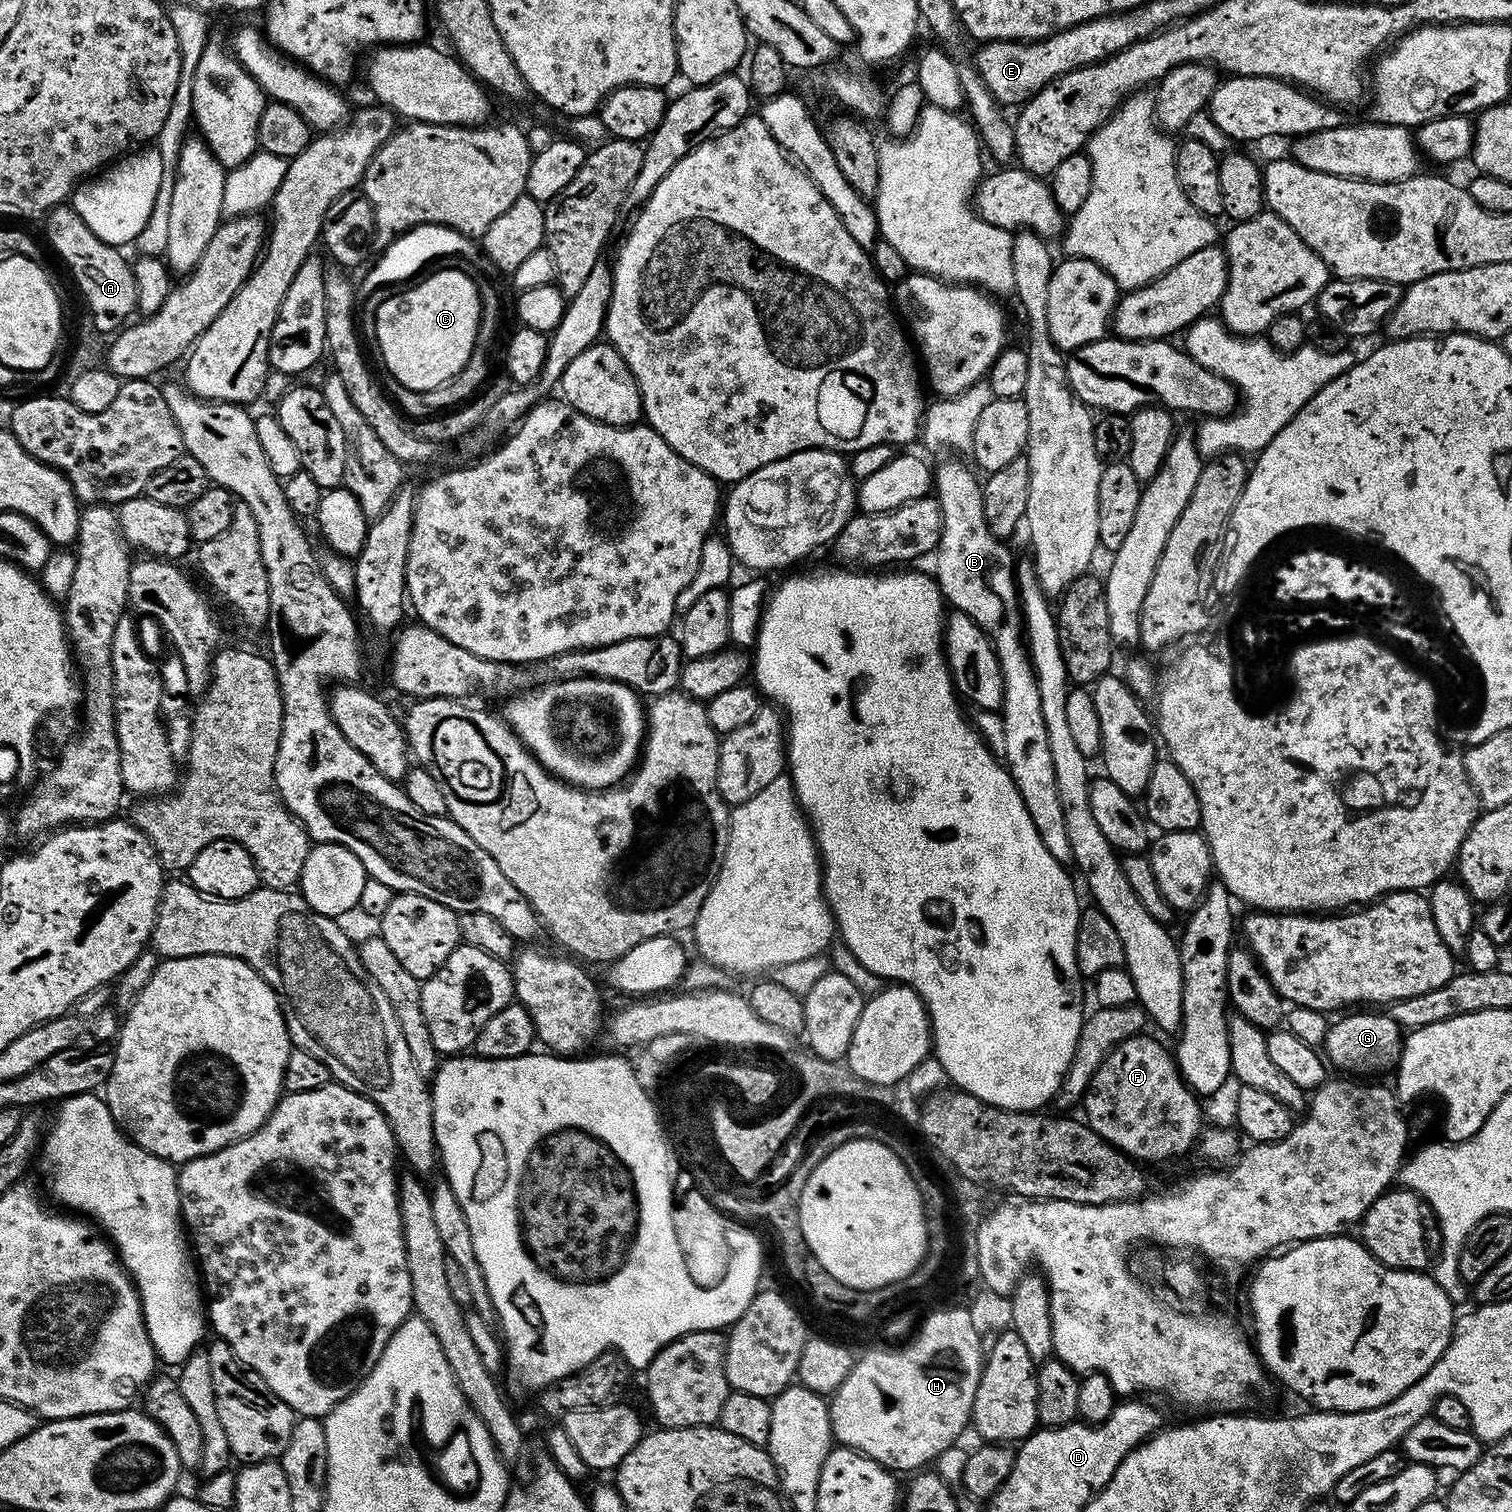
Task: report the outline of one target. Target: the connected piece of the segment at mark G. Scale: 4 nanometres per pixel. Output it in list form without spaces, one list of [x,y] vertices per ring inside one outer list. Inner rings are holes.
[[[1364,1010],[1362,1014],[1350,1014],[1338,1022],[1333,1021],[1327,1030],[1322,1045],[1327,1061],[1335,1068],[1346,1070],[1348,1074],[1370,1074],[1389,1068],[1393,1069],[1403,1052],[1404,1032],[1389,1014],[1376,1014],[1374,1010]]]

